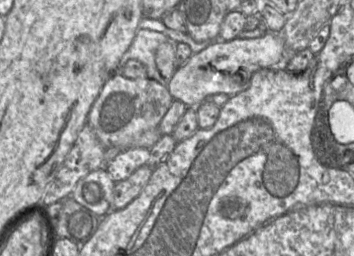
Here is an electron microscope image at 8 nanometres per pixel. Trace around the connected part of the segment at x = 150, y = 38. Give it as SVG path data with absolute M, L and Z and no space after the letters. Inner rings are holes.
M138 29L129 49L123 54L118 63L119 71L128 60L135 59L146 67L147 78L167 86L168 80L160 74L155 57L158 46L168 41L171 40L163 33L150 29Z

